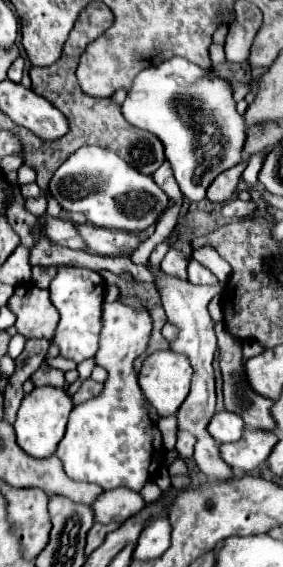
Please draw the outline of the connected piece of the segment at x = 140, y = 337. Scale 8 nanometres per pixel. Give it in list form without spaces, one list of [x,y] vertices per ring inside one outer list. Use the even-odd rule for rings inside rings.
[[[118,301],[104,303],[104,327],[100,333],[100,349],[96,363],[108,371],[104,391],[72,409],[64,439],[58,443],[56,457],[62,459],[64,471],[74,481],[100,485],[104,491],[128,487],[140,491],[144,483],[164,465],[164,451],[152,443],[162,443],[157,422],[142,407],[142,391],[136,381],[132,361],[146,351],[152,319],[148,311],[134,311]]]

